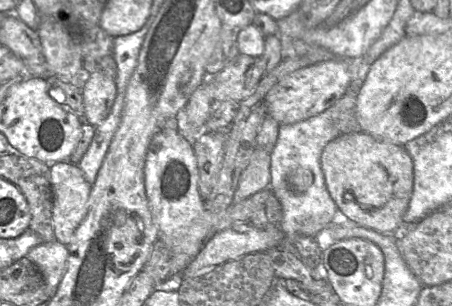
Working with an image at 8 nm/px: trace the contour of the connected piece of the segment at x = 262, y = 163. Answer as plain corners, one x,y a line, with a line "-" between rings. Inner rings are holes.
256,148
250,157
249,164
240,176
233,202
240,202
263,189
269,188
270,167
271,153

